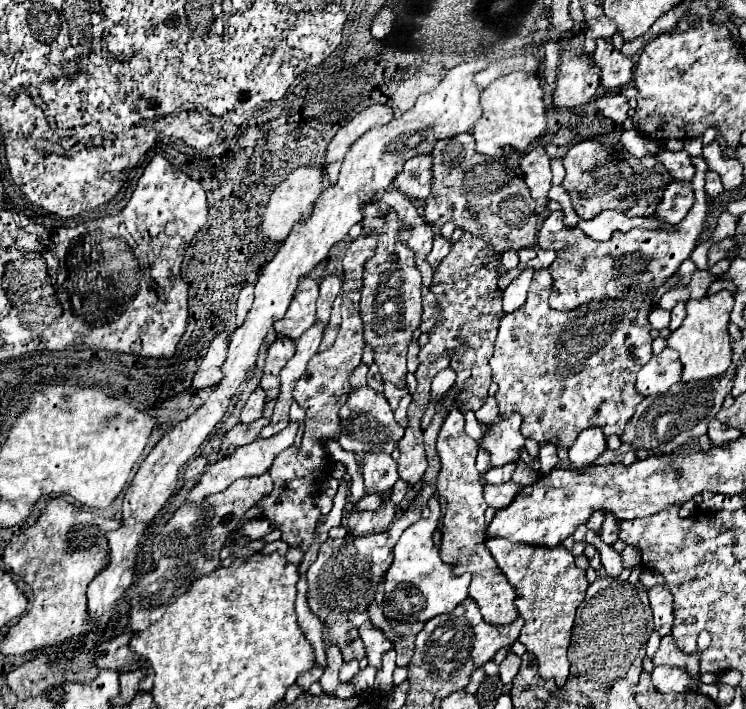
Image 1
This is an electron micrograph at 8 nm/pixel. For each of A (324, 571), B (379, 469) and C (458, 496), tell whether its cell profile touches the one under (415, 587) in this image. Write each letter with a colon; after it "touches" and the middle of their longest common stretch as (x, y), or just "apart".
A: touches (397, 542)
B: apart
C: touches (454, 570)

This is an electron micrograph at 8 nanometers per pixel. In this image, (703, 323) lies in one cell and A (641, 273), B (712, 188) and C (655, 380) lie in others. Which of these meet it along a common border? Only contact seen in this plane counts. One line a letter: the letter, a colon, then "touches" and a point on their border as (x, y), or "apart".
A: apart
B: apart
C: touches (677, 359)

